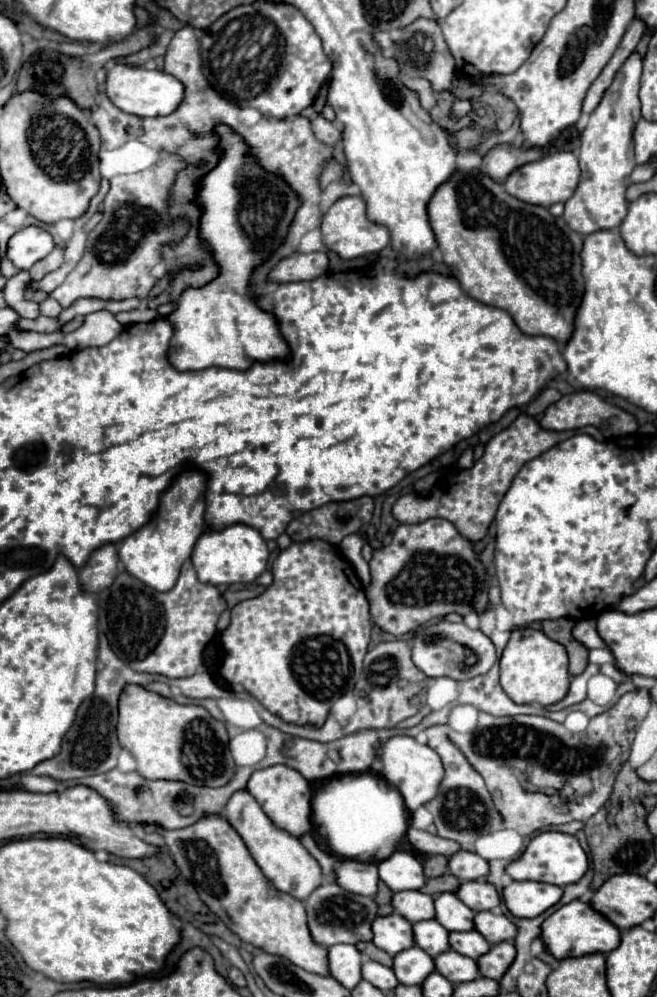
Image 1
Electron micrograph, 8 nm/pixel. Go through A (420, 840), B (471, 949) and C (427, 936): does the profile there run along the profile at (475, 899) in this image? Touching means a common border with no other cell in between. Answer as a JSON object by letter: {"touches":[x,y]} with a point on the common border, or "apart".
{"A":"apart","B":"apart","C":"apart"}

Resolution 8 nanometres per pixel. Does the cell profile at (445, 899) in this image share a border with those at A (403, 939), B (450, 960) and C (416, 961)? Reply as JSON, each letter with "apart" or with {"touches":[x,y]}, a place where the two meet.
{"A":"apart","B":"apart","C":"apart"}

